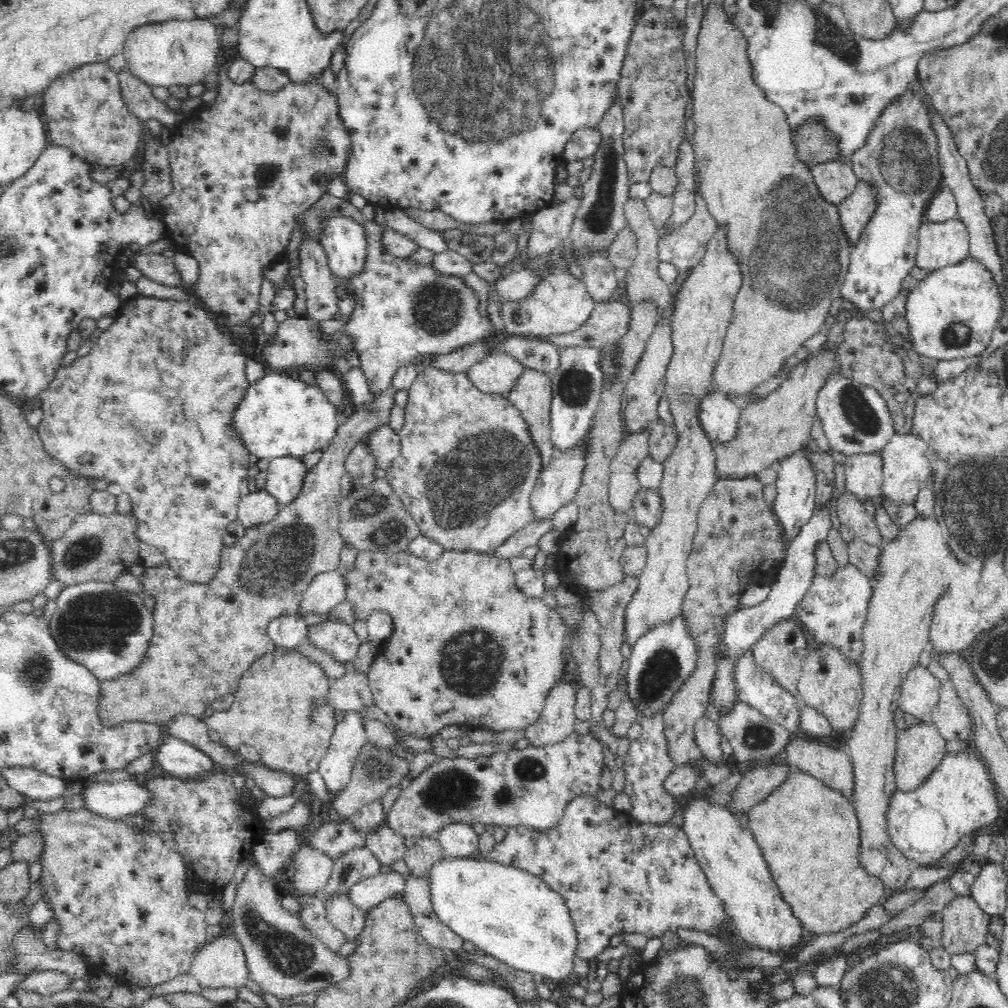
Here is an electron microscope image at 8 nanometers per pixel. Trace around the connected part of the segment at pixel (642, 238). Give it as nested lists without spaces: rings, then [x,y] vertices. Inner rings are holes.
[[[628,199],[625,213],[626,224],[634,229],[634,233],[638,237],[638,257],[630,267],[626,268],[626,274],[623,278],[622,292],[626,296],[626,306],[631,308],[634,304],[651,304],[655,310],[655,326],[658,326],[658,321],[669,318],[673,298],[673,293],[669,291],[669,284],[666,284],[658,273],[658,265],[661,263],[658,254],[659,230],[645,209],[643,200]]]

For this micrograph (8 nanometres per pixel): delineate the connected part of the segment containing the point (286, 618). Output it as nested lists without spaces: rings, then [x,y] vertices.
[[[300,614],[278,615],[267,621],[266,636],[277,650],[304,644],[306,623]]]

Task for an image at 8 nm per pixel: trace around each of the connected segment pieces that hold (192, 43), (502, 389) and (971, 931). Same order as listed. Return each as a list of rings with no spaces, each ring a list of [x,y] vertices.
[[[167,21],[140,26],[127,34],[123,46],[126,66],[136,78],[154,86],[192,86],[216,66],[221,51],[218,30],[206,21]]]
[[[498,352],[472,366],[468,373],[482,392],[505,395],[516,388],[527,369],[514,355]]]
[[[971,895],[950,899],[940,914],[943,922],[941,946],[948,953],[975,952],[986,944],[990,918],[993,916],[982,910]]]

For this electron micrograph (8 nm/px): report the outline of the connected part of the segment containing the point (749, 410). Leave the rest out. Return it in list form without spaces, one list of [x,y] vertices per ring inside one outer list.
[[[828,337],[818,350],[810,352],[794,365],[783,380],[763,397],[740,405],[736,438],[724,445],[713,444],[722,478],[746,479],[767,467],[775,467],[782,460],[794,456],[806,444],[812,443],[810,430],[816,418],[818,394],[834,374],[841,372],[840,346],[840,341],[832,343]]]

